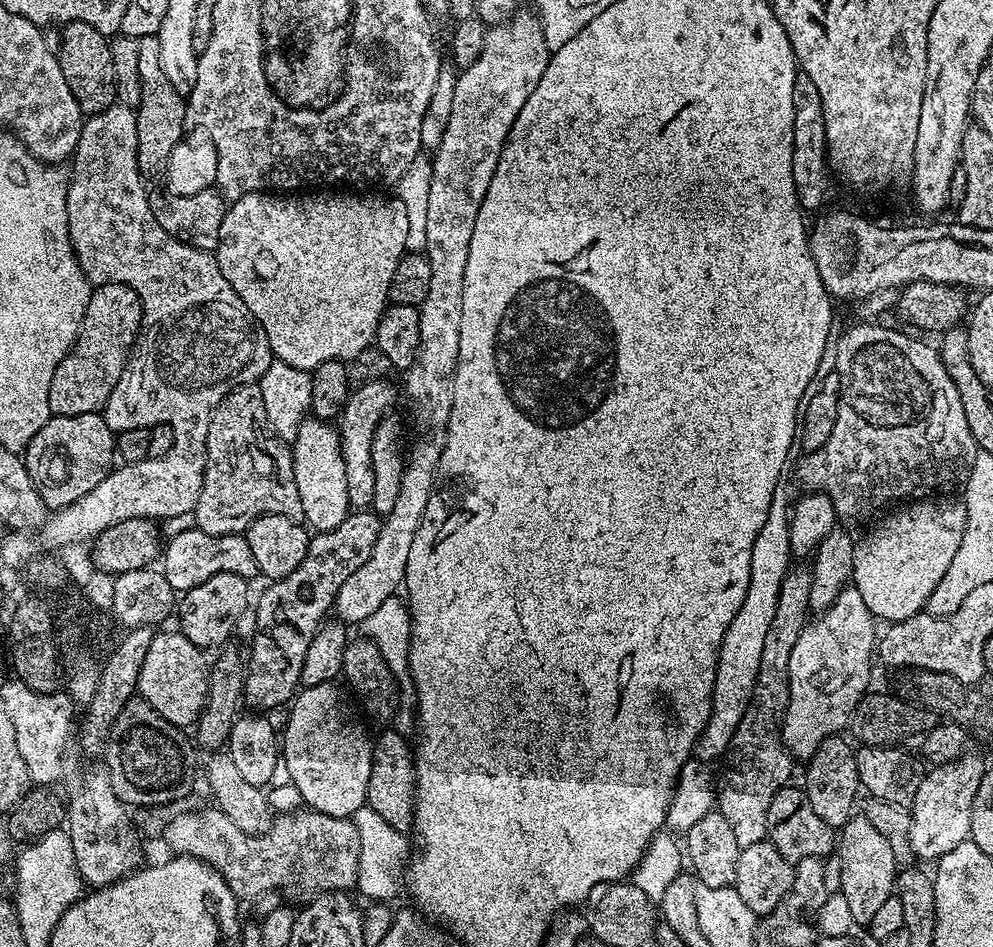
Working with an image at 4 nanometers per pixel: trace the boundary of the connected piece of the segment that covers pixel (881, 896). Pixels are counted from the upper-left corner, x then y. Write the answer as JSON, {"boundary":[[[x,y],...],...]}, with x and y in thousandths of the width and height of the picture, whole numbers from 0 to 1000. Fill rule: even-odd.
{"boundary":[[[869,860],[859,861],[844,879],[844,907],[848,914],[848,931],[846,942],[856,957],[856,969],[859,977],[873,978],[876,969],[892,952],[892,948],[900,945],[904,913],[900,906],[900,898],[896,898],[892,885]]]}

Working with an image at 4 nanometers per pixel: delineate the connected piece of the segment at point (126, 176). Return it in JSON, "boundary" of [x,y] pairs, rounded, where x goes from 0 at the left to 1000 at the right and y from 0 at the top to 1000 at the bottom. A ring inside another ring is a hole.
{"boundary":[[[116,108],[109,115],[103,116],[102,119],[90,121],[85,127],[85,132],[79,146],[79,154],[72,166],[73,177],[70,176],[70,193],[68,195],[68,242],[73,251],[73,263],[77,266],[79,277],[87,289],[87,294],[94,298],[112,298],[114,300],[130,300],[131,303],[139,310],[143,319],[143,344],[137,358],[137,366],[133,369],[131,383],[128,393],[123,395],[119,408],[115,408],[115,416],[104,429],[103,436],[107,444],[108,450],[116,458],[127,454],[139,454],[140,452],[154,452],[160,448],[170,448],[175,454],[175,471],[171,479],[167,479],[161,486],[147,485],[141,490],[132,492],[121,492],[109,499],[109,511],[117,511],[117,545],[125,545],[128,549],[151,549],[154,551],[168,551],[176,547],[177,544],[196,541],[199,522],[203,517],[205,508],[205,493],[209,487],[207,479],[207,458],[211,450],[213,434],[224,424],[228,416],[232,416],[240,408],[245,405],[256,405],[261,402],[263,397],[268,395],[270,389],[275,388],[276,377],[274,366],[268,357],[268,348],[258,341],[258,338],[252,332],[252,327],[236,310],[236,302],[224,294],[224,285],[220,281],[217,269],[212,265],[203,262],[192,262],[189,258],[183,257],[182,253],[176,253],[163,239],[159,239],[157,225],[155,223],[154,212],[149,212],[149,203],[145,200],[147,194],[146,187],[142,185],[139,175],[139,133],[137,132],[137,119],[127,111]]]}

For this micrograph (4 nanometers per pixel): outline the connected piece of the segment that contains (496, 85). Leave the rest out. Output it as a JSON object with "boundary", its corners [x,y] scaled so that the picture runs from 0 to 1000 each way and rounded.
{"boundary":[[[524,11],[514,20],[506,22],[504,25],[494,26],[487,35],[487,43],[485,44],[485,57],[481,57],[481,61],[477,61],[477,70],[466,73],[460,79],[459,90],[457,91],[457,108],[453,115],[453,130],[449,133],[449,141],[445,141],[445,150],[439,156],[437,168],[435,169],[436,188],[433,191],[433,209],[430,210],[430,238],[429,238],[429,260],[427,266],[433,277],[433,306],[429,308],[429,315],[422,321],[423,327],[423,364],[421,365],[421,374],[418,382],[406,394],[407,410],[405,405],[405,414],[411,417],[411,435],[415,438],[415,456],[419,461],[415,465],[415,473],[410,474],[409,485],[407,487],[407,499],[405,501],[404,516],[401,521],[401,527],[398,529],[397,536],[393,539],[390,545],[386,546],[383,563],[381,564],[381,572],[377,572],[377,581],[373,585],[373,589],[369,589],[366,598],[361,598],[361,602],[356,602],[356,606],[352,606],[352,610],[348,610],[348,615],[344,615],[344,623],[340,623],[338,628],[338,637],[336,646],[347,660],[359,661],[366,660],[367,655],[380,644],[389,633],[398,630],[404,624],[407,607],[409,606],[409,593],[413,589],[413,576],[417,573],[417,564],[421,564],[421,555],[425,551],[425,543],[429,543],[429,530],[433,530],[433,522],[435,514],[439,512],[439,497],[441,496],[441,488],[445,484],[445,475],[449,471],[449,463],[451,461],[451,447],[453,446],[453,429],[457,429],[457,395],[461,386],[461,348],[463,347],[463,324],[465,323],[465,298],[469,289],[469,268],[473,268],[473,247],[477,247],[477,234],[481,231],[481,218],[485,218],[485,209],[489,209],[489,201],[493,196],[493,188],[497,188],[497,180],[502,175],[502,167],[506,163],[506,154],[510,150],[510,146],[514,141],[514,137],[518,133],[518,125],[522,125],[522,116],[526,116],[530,103],[534,103],[534,99],[538,99],[538,91],[542,91],[542,82],[546,82],[552,69],[552,60],[554,56],[550,49],[550,38],[546,36],[546,27],[544,26],[544,18],[539,12]]]}

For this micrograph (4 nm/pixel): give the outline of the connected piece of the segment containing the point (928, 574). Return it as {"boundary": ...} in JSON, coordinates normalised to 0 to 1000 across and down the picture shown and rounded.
{"boundary":[[[926,526],[911,531],[895,540],[883,558],[862,570],[856,612],[883,656],[905,657],[927,649],[937,627],[941,627],[941,619],[949,615],[961,585],[965,585],[973,560],[973,539],[970,531],[946,532],[943,528]]]}

